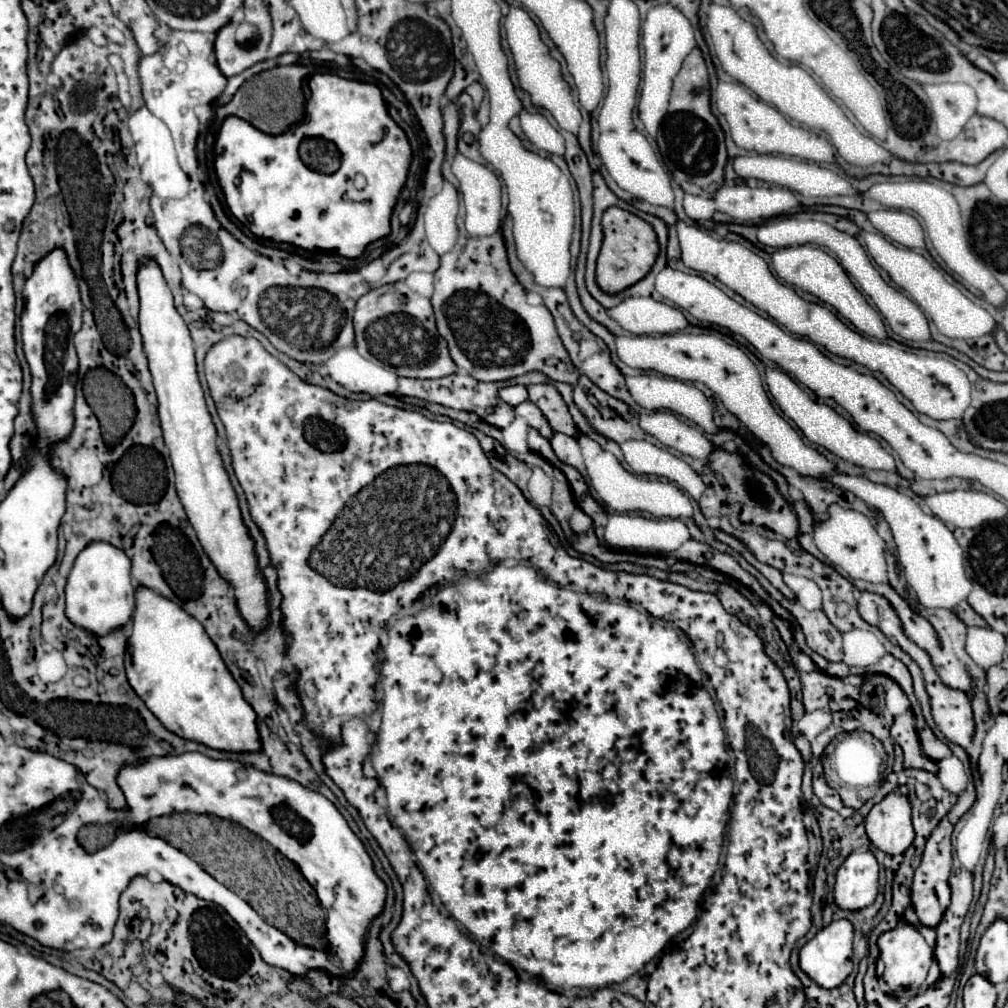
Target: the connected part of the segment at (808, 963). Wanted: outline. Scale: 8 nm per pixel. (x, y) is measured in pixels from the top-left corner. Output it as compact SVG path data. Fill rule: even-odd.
M847 919L833 921L831 925L823 927L811 941L807 941L803 945L803 949L799 953L799 965L817 985L821 985L825 989L839 987L849 977L849 973L853 971L851 943L853 943L853 925L851 925L851 921L847 921Z

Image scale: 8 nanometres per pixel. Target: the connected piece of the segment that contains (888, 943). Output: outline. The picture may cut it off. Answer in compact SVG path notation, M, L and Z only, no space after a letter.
M899 923L893 931L885 931L885 935L877 941L881 959L885 963L883 979L891 987L891 991L903 989L903 987L923 987L927 971L933 963L933 949L925 943L923 935L909 923Z

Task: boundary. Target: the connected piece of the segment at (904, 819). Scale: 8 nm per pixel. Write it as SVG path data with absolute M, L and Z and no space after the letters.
M897 791L889 793L881 803L873 805L865 819L865 829L877 849L889 855L905 853L915 839L909 797Z

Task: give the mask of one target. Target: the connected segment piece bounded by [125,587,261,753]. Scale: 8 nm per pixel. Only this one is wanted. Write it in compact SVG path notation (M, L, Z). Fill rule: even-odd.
M137 587L125 671L135 693L163 727L175 735L233 753L257 751L261 747L261 739L257 739L257 713L245 703L241 687L237 687L201 623L177 603L147 587Z

